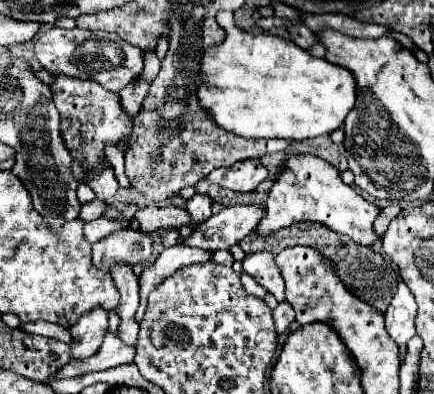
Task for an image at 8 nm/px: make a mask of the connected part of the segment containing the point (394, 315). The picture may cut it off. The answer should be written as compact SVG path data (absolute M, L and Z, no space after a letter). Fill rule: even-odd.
M399 276L399 290L385 312L385 328L397 344L407 344L415 336L417 304L405 282Z

